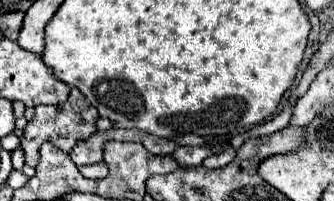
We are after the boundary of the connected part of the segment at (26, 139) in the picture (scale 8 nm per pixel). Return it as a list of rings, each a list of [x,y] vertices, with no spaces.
[[[72,89],[70,97],[64,103],[60,103],[58,107],[56,105],[40,105],[40,107],[36,107],[34,119],[26,125],[24,135],[20,137],[26,165],[30,165],[30,167],[38,165],[40,145],[44,141],[54,141],[54,145],[58,149],[62,149],[62,151],[68,153],[74,143],[80,143],[80,141],[88,139],[88,133],[96,131],[96,125],[94,125],[96,119],[98,119],[98,111],[90,105],[90,101],[78,89]]]

